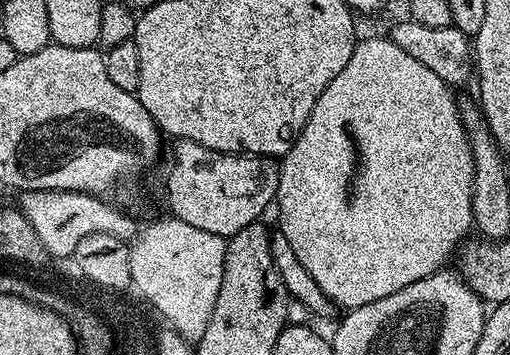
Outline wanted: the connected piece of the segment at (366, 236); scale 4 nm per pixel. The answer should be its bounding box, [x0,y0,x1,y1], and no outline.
[275,36,474,311]

